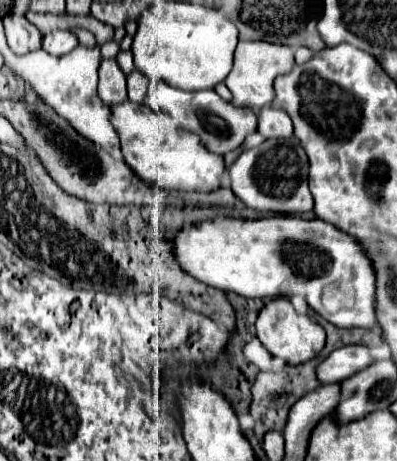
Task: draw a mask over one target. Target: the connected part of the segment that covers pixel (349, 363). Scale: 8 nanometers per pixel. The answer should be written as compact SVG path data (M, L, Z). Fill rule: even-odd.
M346 345L332 351L316 369L320 383L340 383L350 375L366 369L372 363L368 347L364 345Z

